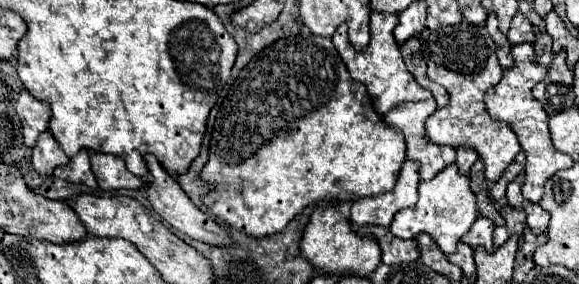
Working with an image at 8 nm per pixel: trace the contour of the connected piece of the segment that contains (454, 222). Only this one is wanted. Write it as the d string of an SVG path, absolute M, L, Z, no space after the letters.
M450 164L442 172L438 172L430 182L420 182L418 196L420 198L414 208L406 208L394 216L390 232L396 238L416 238L418 234L426 232L432 236L434 244L442 250L442 254L452 254L460 238L472 228L474 220L478 218L476 200L470 190L468 176L460 176L456 164Z

